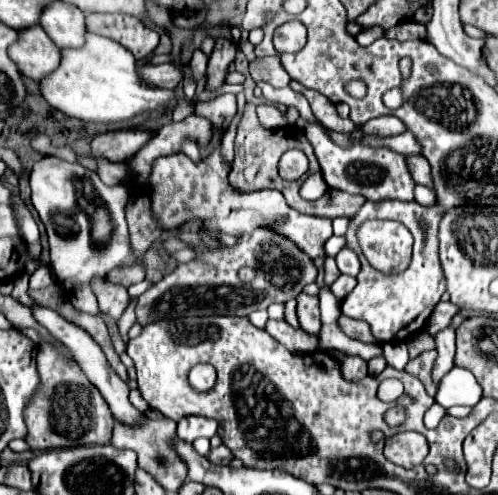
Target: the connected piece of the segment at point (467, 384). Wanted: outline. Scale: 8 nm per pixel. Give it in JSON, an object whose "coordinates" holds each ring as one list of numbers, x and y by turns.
{"coordinates":[[454,367,446,379,442,379,442,387,436,393,436,401,448,409,452,405,474,407,482,397,482,389,470,371]]}

